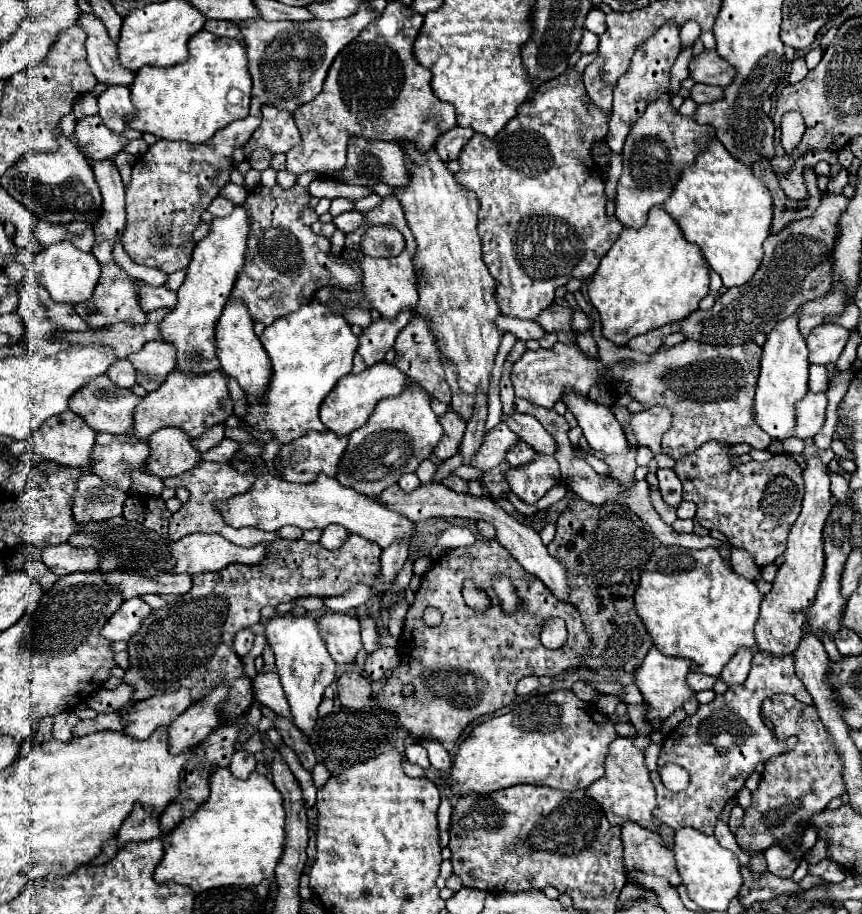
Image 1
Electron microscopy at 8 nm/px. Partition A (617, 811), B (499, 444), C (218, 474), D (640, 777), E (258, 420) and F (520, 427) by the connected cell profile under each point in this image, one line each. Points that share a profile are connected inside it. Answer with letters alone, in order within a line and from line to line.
A D
B
C
E
F

